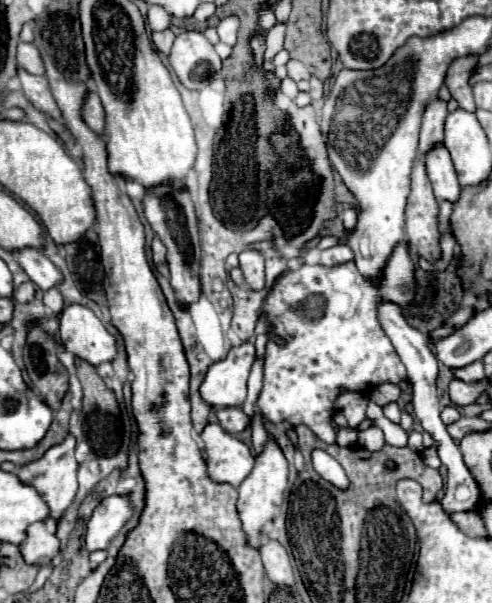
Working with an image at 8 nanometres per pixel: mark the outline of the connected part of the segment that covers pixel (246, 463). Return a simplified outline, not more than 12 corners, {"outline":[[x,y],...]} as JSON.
{"outline":[[208,423],[208,471],[238,487],[254,467],[250,447]]}

